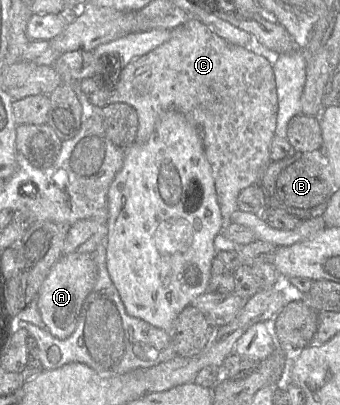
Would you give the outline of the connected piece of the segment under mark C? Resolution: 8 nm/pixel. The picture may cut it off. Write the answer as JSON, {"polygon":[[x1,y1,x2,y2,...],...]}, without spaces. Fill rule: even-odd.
{"polygon":[[190,19,183,25,172,30,171,37,167,42,163,43,153,51,132,60,125,67,123,67,115,83,109,85,109,80,102,80,103,79,98,77,87,78,81,80,78,86,80,90,86,95,89,102,95,106,104,107,113,103,126,103,132,106,138,115,138,129,134,140,135,143,145,143,154,132,161,115,170,109,182,113,186,119,199,130,203,142,205,156,211,166,221,215,225,223,229,223,232,214,238,210,237,199,240,192,251,185,259,184,268,165,271,162,270,145,273,137,275,136,278,113,278,96,271,62,265,56,255,54,245,47,234,45,228,42,227,40,217,35,215,32,211,31,204,23,200,22,199,20]]}

